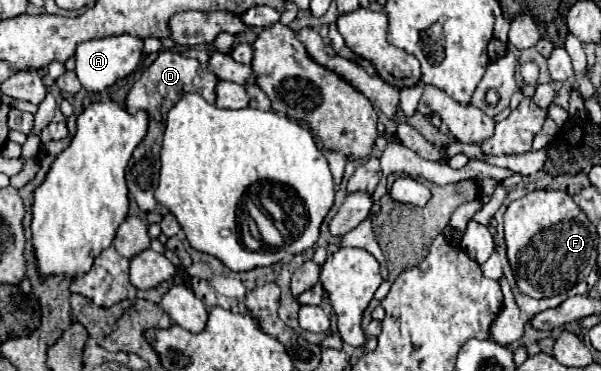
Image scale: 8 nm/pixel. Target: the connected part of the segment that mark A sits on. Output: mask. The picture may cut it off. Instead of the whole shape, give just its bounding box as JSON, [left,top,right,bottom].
[76,33,144,93]

